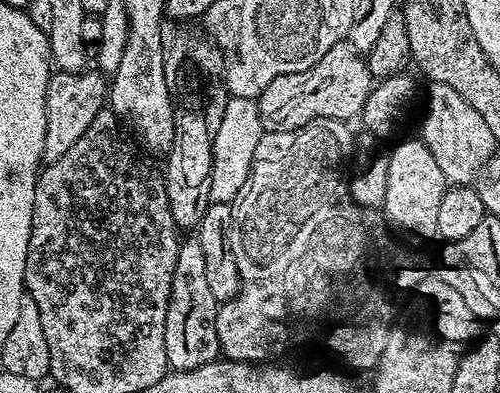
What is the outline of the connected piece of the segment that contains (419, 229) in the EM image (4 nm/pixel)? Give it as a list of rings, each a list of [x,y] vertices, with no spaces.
[[[406,137],[393,151],[387,154],[389,168],[387,170],[387,196],[383,214],[394,227],[410,230],[413,234],[421,234],[434,225],[439,212],[439,195],[446,189],[447,183],[443,176],[443,168],[431,156],[431,148],[422,142],[420,137]]]

